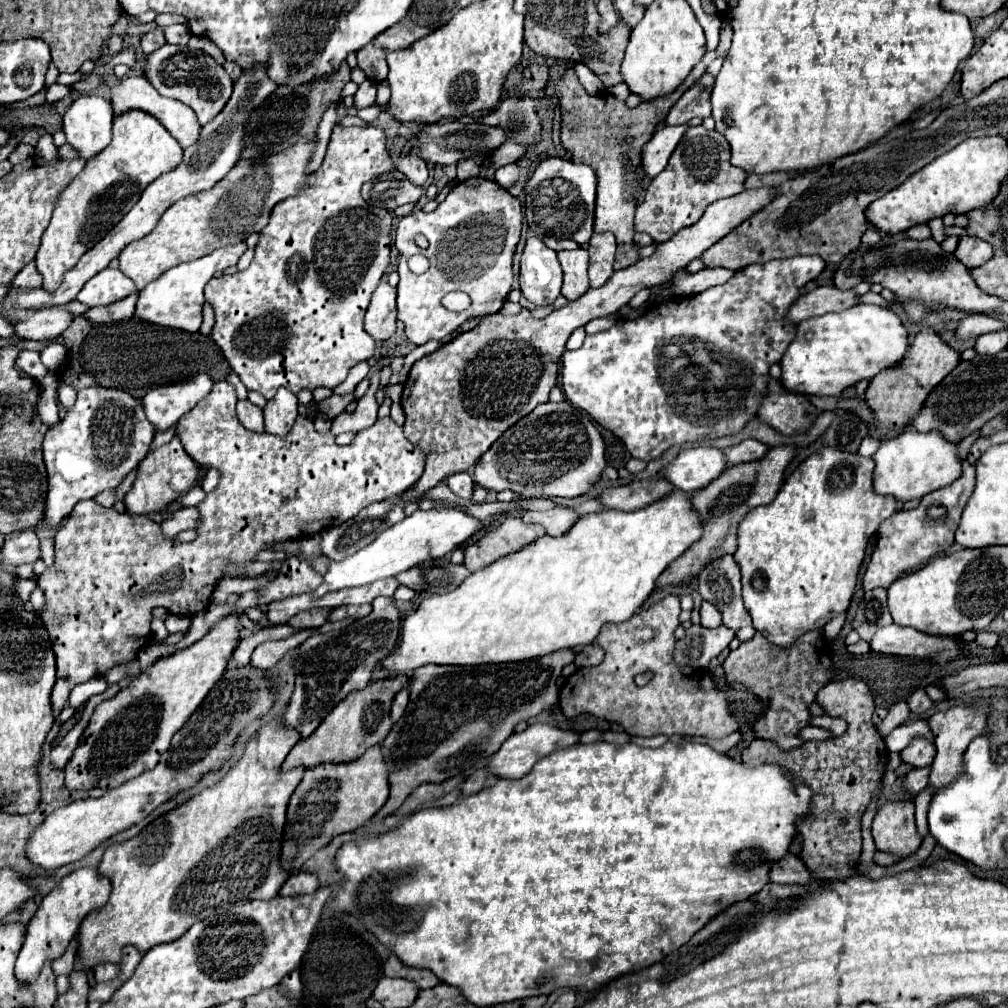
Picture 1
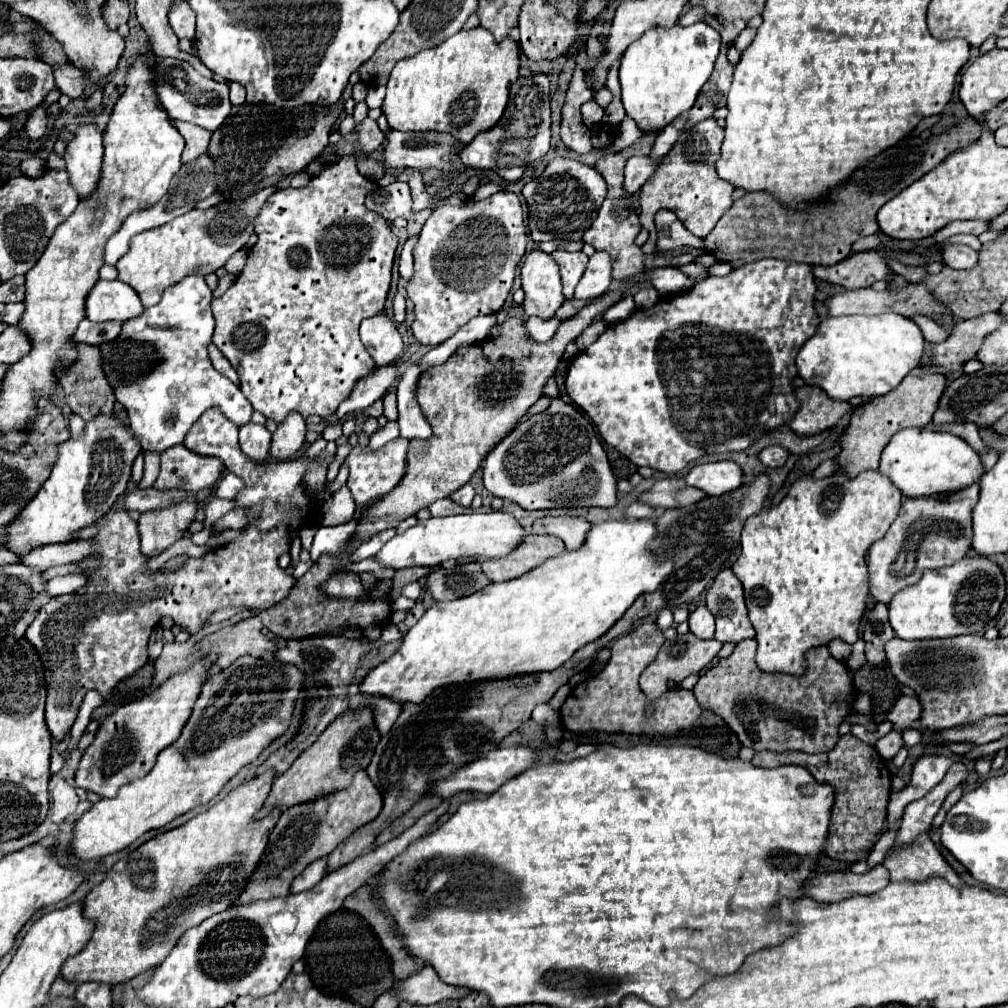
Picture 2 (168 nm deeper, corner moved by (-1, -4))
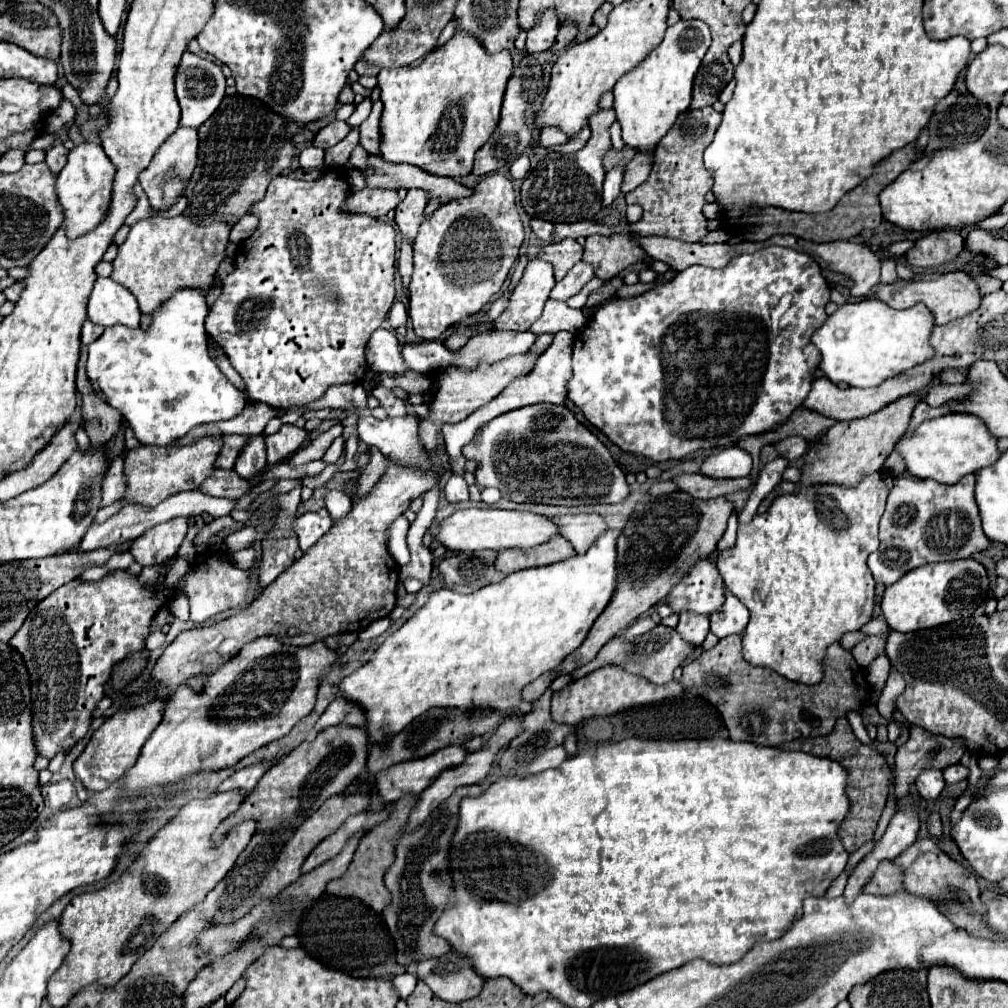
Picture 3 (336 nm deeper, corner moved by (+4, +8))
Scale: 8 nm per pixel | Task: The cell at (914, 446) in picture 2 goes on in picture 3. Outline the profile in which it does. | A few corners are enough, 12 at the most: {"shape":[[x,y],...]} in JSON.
{"shape":[[972,414],[902,434],[908,474],[956,484],[990,466],[996,438]]}

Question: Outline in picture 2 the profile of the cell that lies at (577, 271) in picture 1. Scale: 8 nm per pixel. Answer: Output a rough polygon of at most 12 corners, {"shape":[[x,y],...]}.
{"shape":[[555,250],[563,296],[573,298],[589,258],[583,252]]}

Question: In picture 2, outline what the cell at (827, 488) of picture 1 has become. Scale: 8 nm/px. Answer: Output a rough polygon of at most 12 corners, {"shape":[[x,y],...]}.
{"shape":[[805,476],[745,520],[761,672],[857,642],[865,556],[903,494]]}

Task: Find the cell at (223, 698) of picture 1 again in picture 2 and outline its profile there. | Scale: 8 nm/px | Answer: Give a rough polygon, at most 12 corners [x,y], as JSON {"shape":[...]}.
{"shape":[[241,656],[145,778],[75,826],[103,858],[207,804],[291,724],[301,670]]}

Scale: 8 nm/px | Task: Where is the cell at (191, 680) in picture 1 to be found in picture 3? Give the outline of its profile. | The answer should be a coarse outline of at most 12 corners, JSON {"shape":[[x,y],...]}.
{"shape":[[166,702],[112,714],[74,762],[104,790],[136,762]]}

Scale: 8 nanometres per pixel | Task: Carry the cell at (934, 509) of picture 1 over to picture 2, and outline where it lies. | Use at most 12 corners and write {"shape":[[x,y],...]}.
{"shape":[[979,484],[905,498],[869,548],[883,604],[971,550]]}

